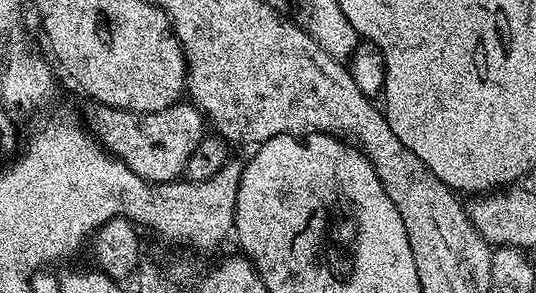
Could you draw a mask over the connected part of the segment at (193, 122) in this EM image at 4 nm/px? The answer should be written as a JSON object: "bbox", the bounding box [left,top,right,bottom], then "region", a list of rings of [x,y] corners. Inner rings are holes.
{"bbox":[92,102,208,184],"region":[[[179,102],[159,112],[129,112],[97,105],[98,121],[92,127],[99,144],[112,156],[117,156],[140,178],[150,184],[169,184],[179,179],[192,158],[192,150],[208,134],[208,121],[200,109],[190,102]]]}

